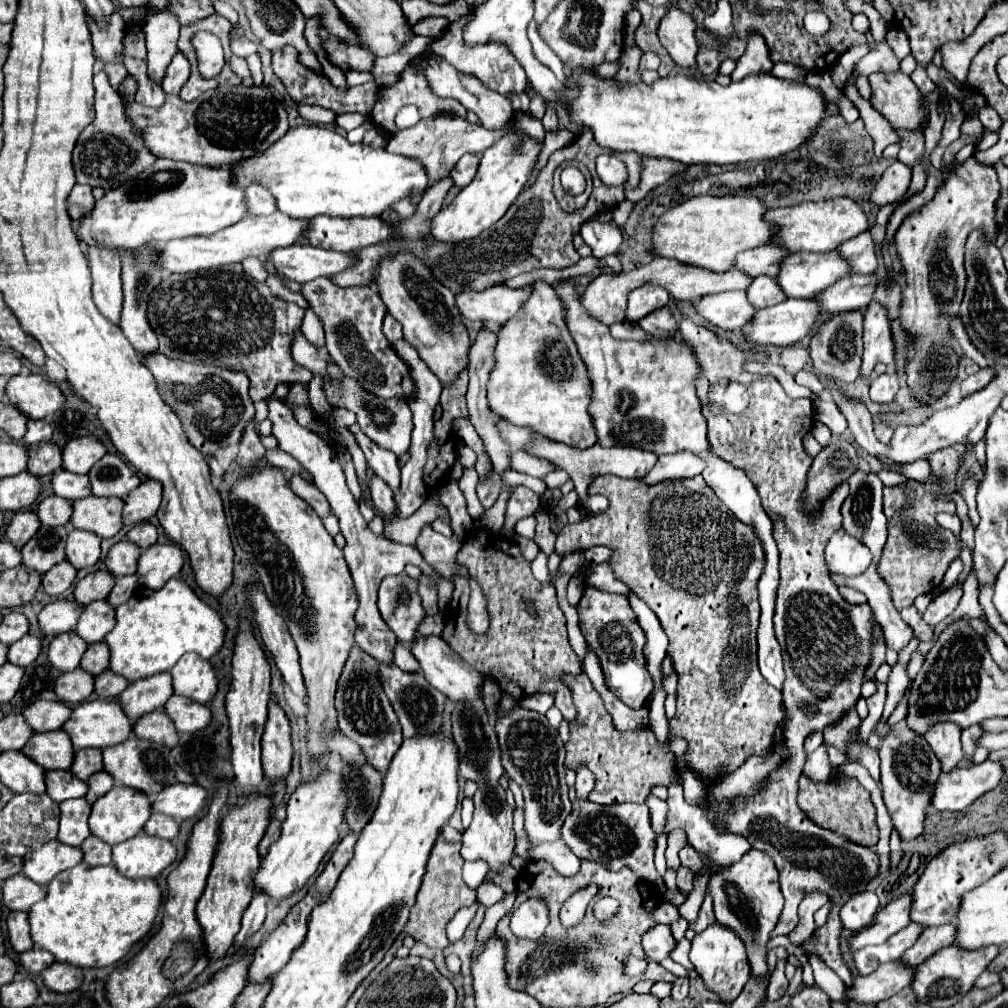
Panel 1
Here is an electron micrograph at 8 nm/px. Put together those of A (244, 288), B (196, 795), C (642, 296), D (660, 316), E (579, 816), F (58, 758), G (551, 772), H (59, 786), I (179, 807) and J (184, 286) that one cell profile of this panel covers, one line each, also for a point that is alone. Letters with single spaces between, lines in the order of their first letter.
A J
B I
C
D
E
F
G
H

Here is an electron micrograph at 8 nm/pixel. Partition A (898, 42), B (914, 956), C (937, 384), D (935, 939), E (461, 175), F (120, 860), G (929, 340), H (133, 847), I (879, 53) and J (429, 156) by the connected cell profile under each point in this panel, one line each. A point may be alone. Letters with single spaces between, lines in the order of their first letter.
A
B D
C G
E
F H
I
J

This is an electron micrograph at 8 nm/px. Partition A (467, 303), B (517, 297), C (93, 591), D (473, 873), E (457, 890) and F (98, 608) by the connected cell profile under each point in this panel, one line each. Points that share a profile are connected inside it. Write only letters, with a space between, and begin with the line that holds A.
A B
C
D
E
F

